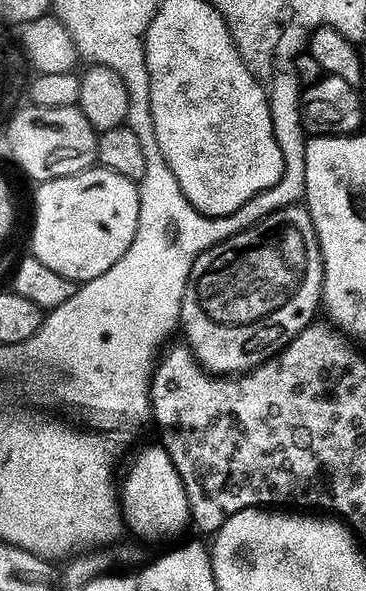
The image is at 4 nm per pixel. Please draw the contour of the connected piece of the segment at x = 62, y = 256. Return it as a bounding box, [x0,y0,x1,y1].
[30,166,138,282]

